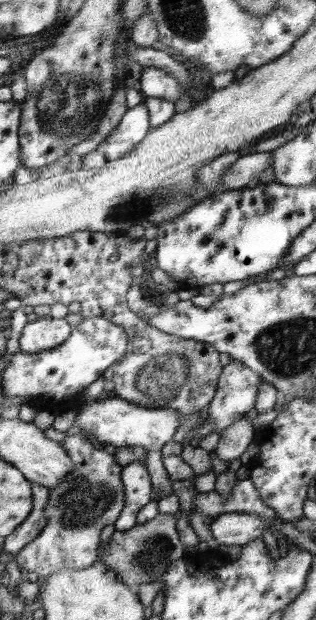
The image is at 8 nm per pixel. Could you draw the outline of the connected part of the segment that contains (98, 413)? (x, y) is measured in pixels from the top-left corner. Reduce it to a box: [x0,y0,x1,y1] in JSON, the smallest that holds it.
[74,396,184,499]

